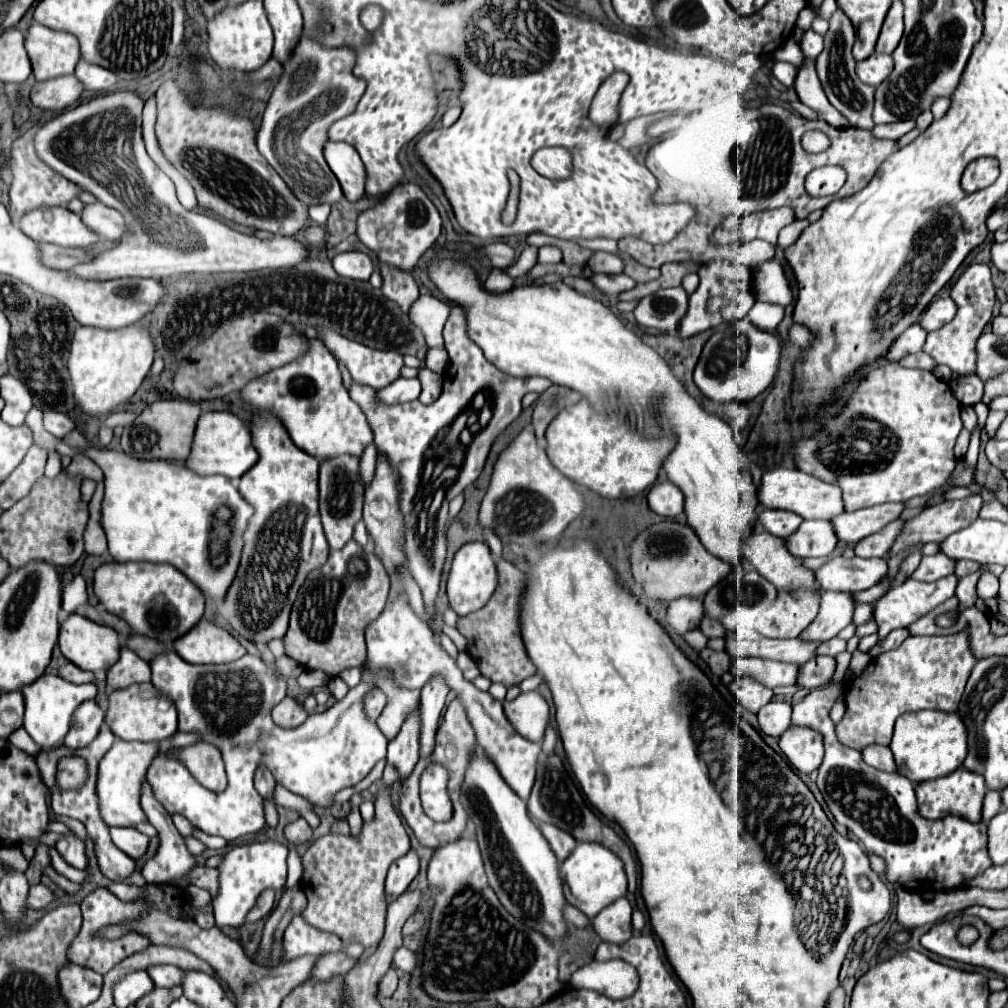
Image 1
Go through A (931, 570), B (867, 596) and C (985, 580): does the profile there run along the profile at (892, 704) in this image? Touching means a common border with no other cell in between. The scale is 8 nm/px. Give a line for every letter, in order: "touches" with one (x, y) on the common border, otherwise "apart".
A: apart
B: apart
C: apart

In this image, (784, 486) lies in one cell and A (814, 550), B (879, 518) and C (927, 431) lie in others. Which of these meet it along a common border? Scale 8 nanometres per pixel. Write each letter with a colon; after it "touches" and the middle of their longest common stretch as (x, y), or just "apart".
A: touches (817, 518)
B: touches (837, 514)
C: touches (827, 482)

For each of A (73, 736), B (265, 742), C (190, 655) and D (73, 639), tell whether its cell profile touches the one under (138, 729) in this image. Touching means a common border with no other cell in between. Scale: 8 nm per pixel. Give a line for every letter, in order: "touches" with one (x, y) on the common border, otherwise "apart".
A: touches (104, 715)
B: touches (170, 700)
C: apart
D: apart

